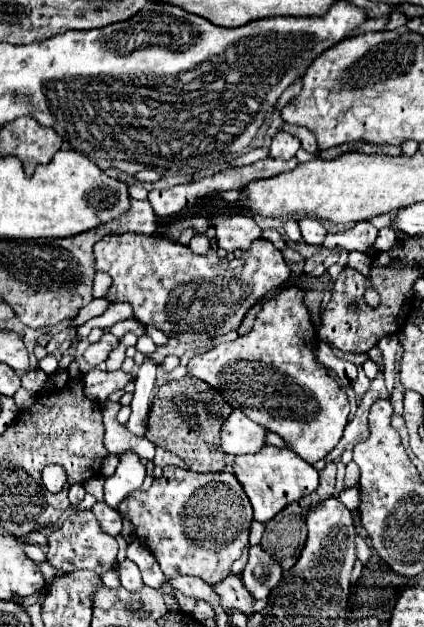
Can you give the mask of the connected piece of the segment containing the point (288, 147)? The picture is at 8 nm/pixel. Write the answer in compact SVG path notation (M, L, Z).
M279 131L273 141L271 141L271 147L269 147L269 157L273 159L291 159L295 157L295 153L301 149L301 143L297 137L285 133L285 131Z

